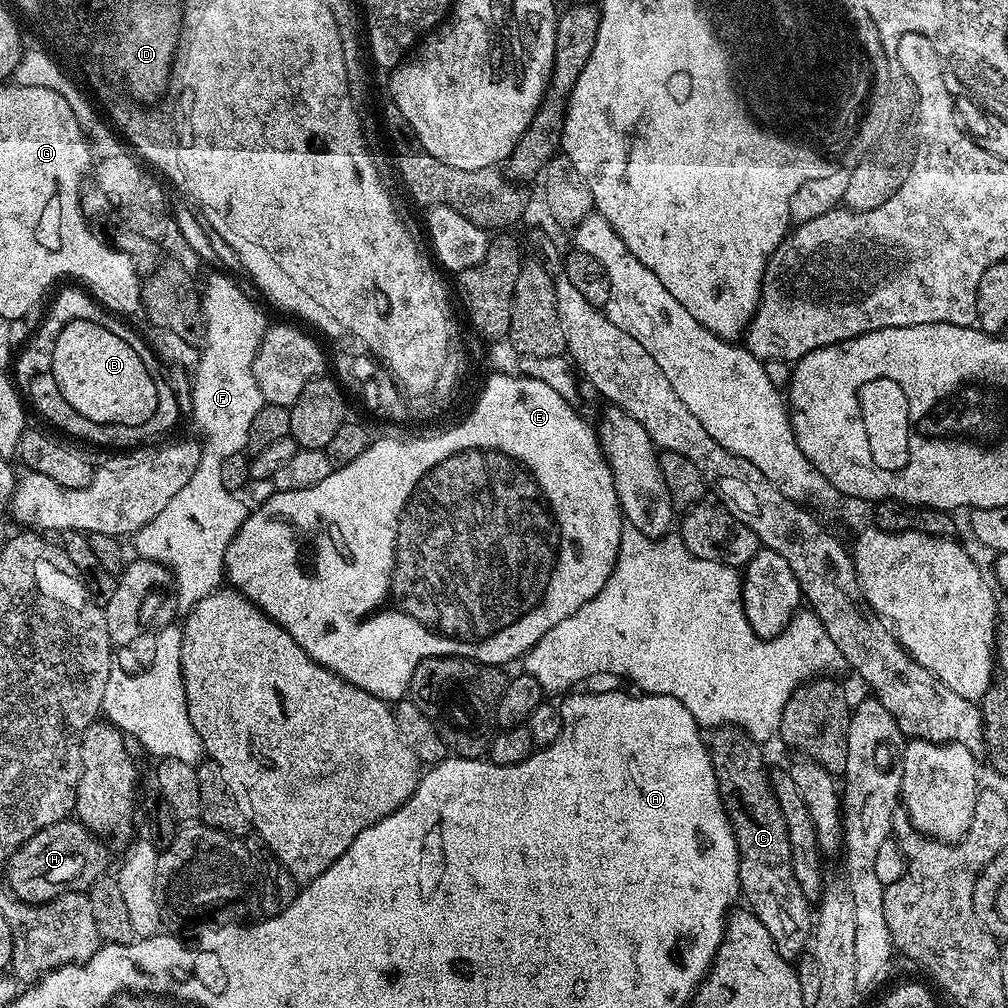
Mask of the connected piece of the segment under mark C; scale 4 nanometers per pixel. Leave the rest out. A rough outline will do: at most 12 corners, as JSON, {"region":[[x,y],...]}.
{"region":[[711,729],[740,890],[778,954],[805,955],[814,908],[794,878],[763,747]]}

